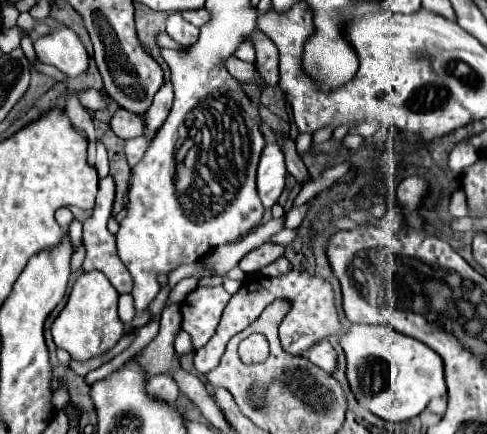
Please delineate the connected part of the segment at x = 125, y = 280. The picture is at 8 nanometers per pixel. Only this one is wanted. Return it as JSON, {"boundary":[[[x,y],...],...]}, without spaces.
{"boundary":[[[105,176],[99,182],[99,192],[97,192],[97,206],[93,210],[93,214],[83,222],[83,244],[85,244],[85,262],[83,262],[83,270],[85,272],[93,272],[99,270],[103,272],[109,282],[115,286],[115,290],[119,294],[129,294],[133,290],[133,280],[125,268],[125,264],[119,260],[117,248],[115,248],[115,234],[111,234],[107,230],[107,220],[111,218],[111,210],[113,210],[113,200],[115,200],[115,180],[113,176]]]}

